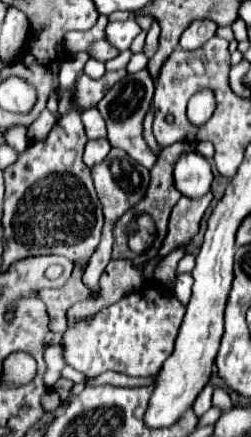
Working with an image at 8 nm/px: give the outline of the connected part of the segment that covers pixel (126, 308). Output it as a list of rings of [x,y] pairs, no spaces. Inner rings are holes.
[[[146,279],[144,291],[132,291],[110,307],[104,307],[90,321],[80,321],[64,333],[64,355],[76,371],[98,377],[106,371],[130,377],[154,377],[170,357],[186,307],[174,293],[162,291],[158,281]]]

